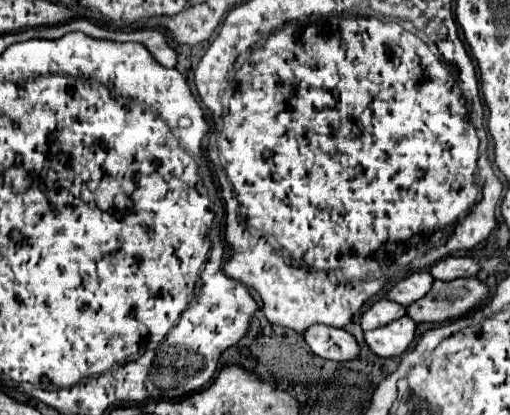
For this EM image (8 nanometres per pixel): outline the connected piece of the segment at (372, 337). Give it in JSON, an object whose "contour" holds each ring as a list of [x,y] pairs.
{"contour":[[[402,317],[398,321],[392,321],[390,325],[368,331],[364,337],[376,355],[398,357],[410,349],[414,335],[416,335],[416,329],[418,329],[418,325],[414,319]]]}

